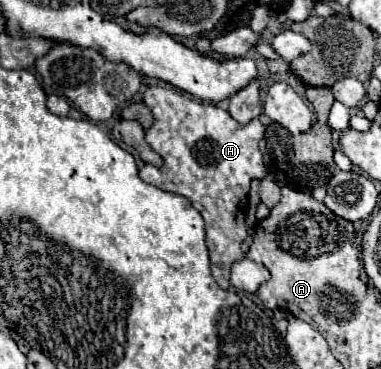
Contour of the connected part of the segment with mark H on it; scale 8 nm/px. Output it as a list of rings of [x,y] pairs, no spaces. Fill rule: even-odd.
[[[160,85],[144,91],[144,103],[154,115],[154,125],[146,131],[146,141],[164,159],[164,167],[144,165],[140,169],[142,181],[164,191],[184,195],[200,211],[206,223],[206,245],[210,251],[210,269],[222,289],[230,287],[230,265],[242,259],[242,241],[246,239],[246,209],[252,179],[264,179],[266,167],[260,153],[260,139],[264,125],[252,119],[240,125],[228,111],[182,95],[178,89]]]

